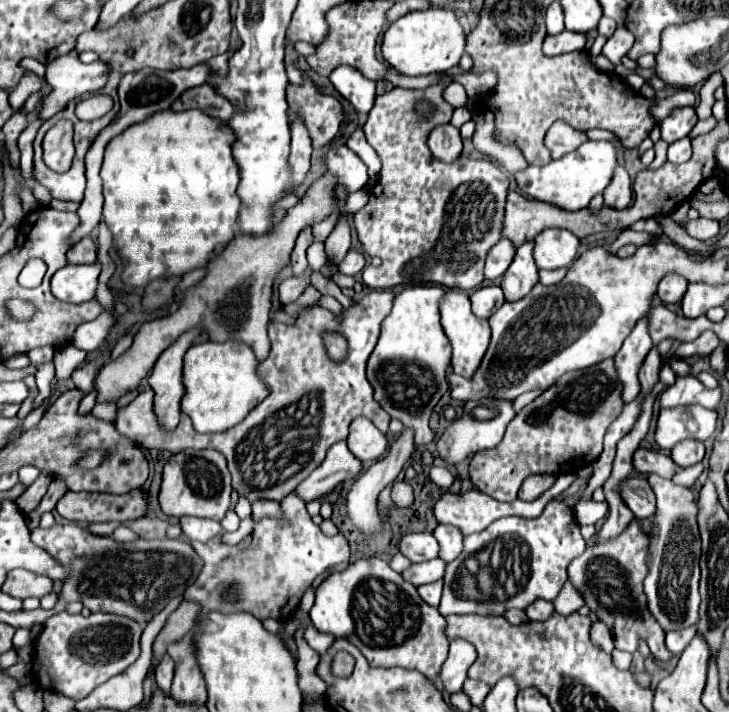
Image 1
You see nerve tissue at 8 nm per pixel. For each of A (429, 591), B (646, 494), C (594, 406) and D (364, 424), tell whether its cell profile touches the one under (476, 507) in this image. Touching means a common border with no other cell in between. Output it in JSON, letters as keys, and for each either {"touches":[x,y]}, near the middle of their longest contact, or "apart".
{"A":"apart","B":"apart","C":{"touches":[493,497]},"D":"apart"}

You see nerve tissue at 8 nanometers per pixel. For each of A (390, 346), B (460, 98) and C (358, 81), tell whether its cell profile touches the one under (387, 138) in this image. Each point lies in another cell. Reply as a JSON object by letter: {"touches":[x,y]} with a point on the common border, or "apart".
{"A":{"touches":[428,283]},"B":{"touches":[444,97]},"C":{"touches":[374,102]}}

